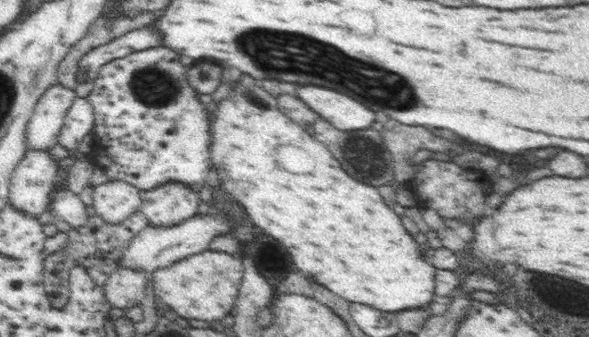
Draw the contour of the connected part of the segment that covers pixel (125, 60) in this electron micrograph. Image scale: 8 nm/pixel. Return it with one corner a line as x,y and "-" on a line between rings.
158,47
158,49
148,49
144,51
134,51
134,53
128,53
126,57
121,57
108,63
105,63
100,67
98,75
93,83
93,87
88,95
87,100
92,104
94,109
94,131
95,139
97,142
106,148
106,157
110,159
110,165
106,165
104,169
104,175
106,179
112,181
125,181
130,185
134,185
141,191
148,191
162,185
162,183
170,183
175,181
181,183
194,191
200,191
202,185
206,182
206,177
210,173
211,161
210,161
210,144
211,144
211,133
209,132
209,119
208,111
205,110
205,105
198,101
197,91
188,83
186,79
187,68
186,60
180,55
176,55
174,51
166,49
166,47

